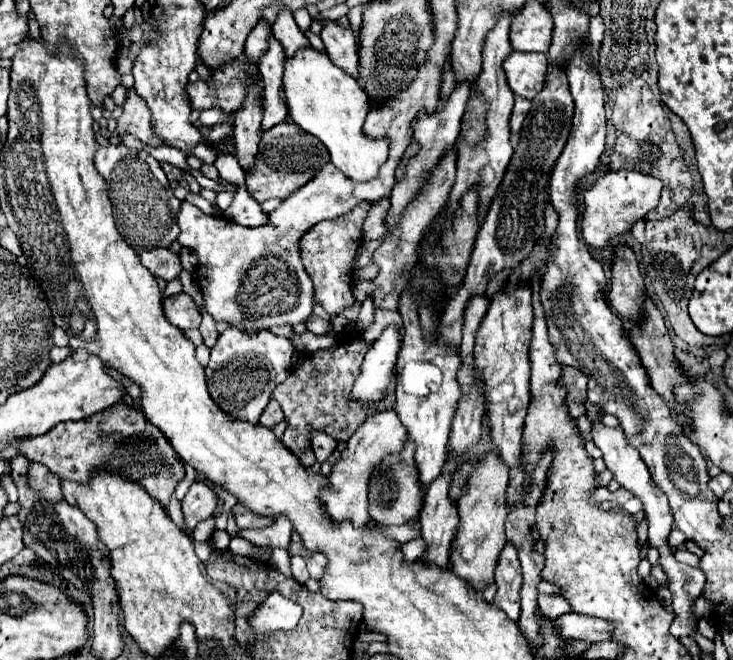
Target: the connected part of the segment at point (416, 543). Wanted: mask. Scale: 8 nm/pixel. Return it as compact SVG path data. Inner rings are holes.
M415 538L415 540L407 542L407 544L403 544L405 560L415 560L417 556L423 556L425 550L427 550L425 546L427 546L427 544L425 544L425 540L421 540L421 538Z

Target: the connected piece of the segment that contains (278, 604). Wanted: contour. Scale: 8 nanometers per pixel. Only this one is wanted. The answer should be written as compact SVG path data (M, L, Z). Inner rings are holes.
M273 592L269 598L253 612L251 624L255 628L255 634L261 636L271 630L289 630L295 628L301 618L301 606L289 600L283 600L281 594Z

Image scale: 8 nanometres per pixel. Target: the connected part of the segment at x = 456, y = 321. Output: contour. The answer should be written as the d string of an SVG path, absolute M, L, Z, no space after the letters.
M557 64L551 68L545 80L545 88L531 100L533 106L523 122L519 132L519 142L511 160L511 174L503 180L497 190L495 200L489 206L489 212L481 224L481 230L475 240L471 262L467 266L465 280L461 288L449 300L445 316L441 318L441 338L453 340L459 346L461 326L463 326L463 308L473 294L483 294L487 282L505 268L517 268L533 246L545 236L545 208L549 204L549 180L557 158L561 156L573 120L573 98L567 86L565 66Z

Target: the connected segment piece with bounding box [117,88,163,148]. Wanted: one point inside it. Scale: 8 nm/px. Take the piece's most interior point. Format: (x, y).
(136, 119)

